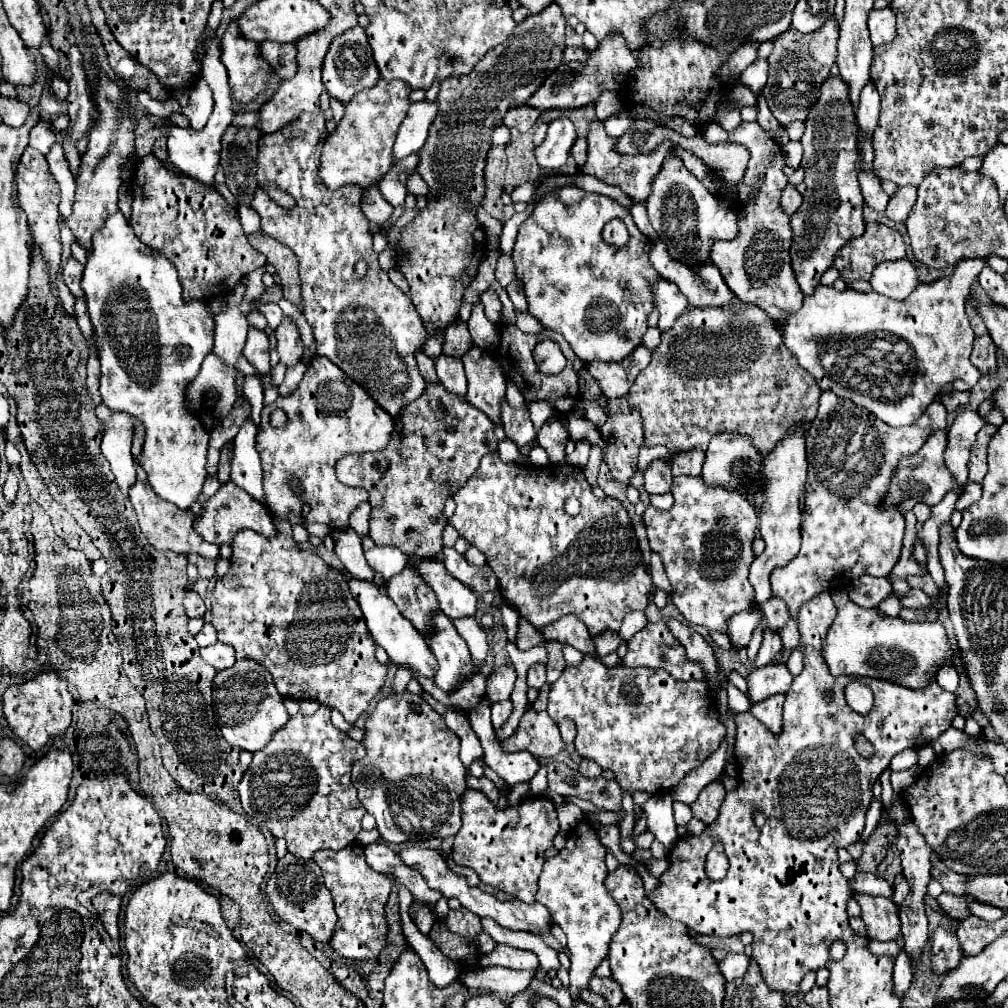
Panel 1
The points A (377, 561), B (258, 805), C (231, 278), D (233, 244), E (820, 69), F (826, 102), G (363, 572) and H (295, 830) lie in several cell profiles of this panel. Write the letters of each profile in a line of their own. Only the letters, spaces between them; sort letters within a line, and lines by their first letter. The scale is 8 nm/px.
A
B H
C D
E
F
G

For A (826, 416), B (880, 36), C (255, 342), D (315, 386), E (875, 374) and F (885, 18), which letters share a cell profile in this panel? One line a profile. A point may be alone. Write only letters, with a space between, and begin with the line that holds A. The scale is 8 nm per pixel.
A
B F
C
D
E

